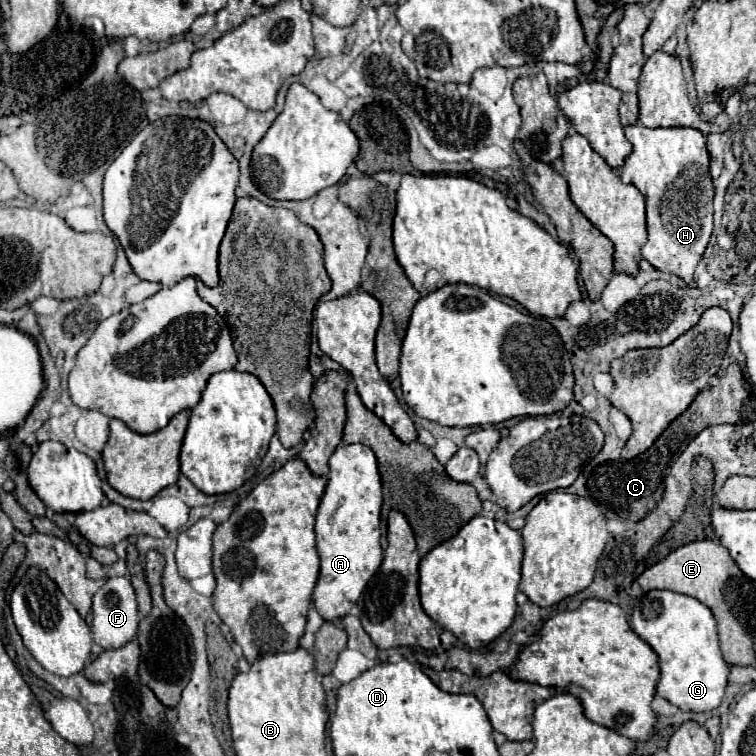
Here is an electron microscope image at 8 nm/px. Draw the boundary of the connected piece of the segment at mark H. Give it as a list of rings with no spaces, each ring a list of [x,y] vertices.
[[[640,123],[624,127],[624,135],[626,135],[626,139],[632,143],[632,153],[626,157],[626,161],[624,161],[622,169],[620,169],[620,179],[622,179],[624,183],[632,183],[634,187],[638,187],[638,189],[640,189],[640,193],[644,193],[644,197],[646,197],[648,243],[642,247],[642,257],[644,257],[650,265],[654,265],[658,271],[664,271],[664,273],[674,273],[674,275],[678,275],[682,281],[690,283],[690,281],[692,281],[692,275],[694,275],[694,269],[696,269],[696,265],[698,265],[698,261],[700,261],[700,257],[702,257],[702,253],[704,253],[704,249],[706,249],[706,245],[708,245],[708,239],[710,239],[710,235],[712,235],[713,232],[714,185],[712,183],[712,179],[710,179],[710,175],[706,175],[706,171],[708,171],[706,135],[704,135],[704,133],[700,133],[698,129],[690,129],[690,127],[684,127],[684,129],[682,129],[682,127],[670,127],[670,129],[662,129],[662,127],[658,127],[658,129],[650,129],[650,127],[642,127]]]

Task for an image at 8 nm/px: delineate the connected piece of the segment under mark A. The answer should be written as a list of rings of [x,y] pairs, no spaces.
[[[362,443],[338,445],[330,457],[328,485],[316,513],[320,577],[312,601],[326,621],[336,621],[350,611],[384,559],[380,544],[381,507],[382,481],[374,451]]]

